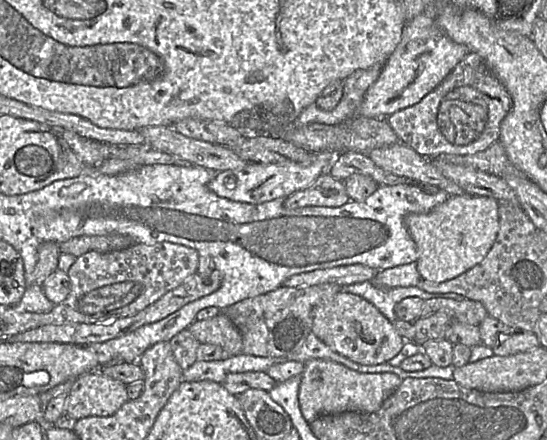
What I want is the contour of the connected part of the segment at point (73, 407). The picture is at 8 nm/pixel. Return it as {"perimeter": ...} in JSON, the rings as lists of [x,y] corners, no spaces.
{"perimeter":[[[92,371],[74,380],[68,392],[64,415],[75,420],[89,416],[107,417],[128,400],[126,384],[100,371]]]}

